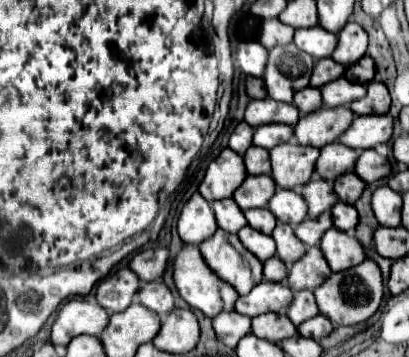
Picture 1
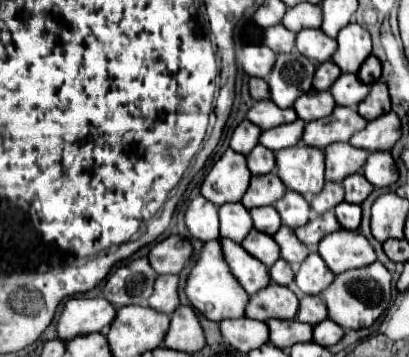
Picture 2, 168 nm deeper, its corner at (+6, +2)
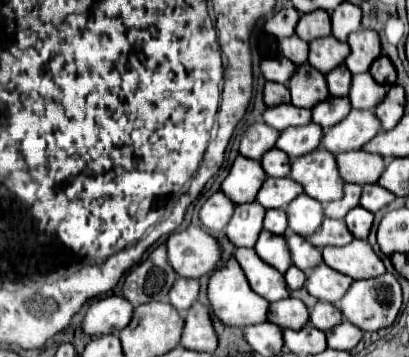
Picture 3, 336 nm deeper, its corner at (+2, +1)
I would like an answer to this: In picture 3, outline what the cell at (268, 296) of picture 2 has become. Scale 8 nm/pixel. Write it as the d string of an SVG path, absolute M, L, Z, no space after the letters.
M289 297L283 301L271 303L267 319L279 325L281 329L303 329L309 321L309 311L303 305L303 301Z

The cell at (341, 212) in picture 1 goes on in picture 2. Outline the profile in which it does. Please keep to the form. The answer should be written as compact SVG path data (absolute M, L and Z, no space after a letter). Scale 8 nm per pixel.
M341 202L341 204L335 206L335 216L337 216L341 228L345 228L345 230L357 230L357 226L361 222L361 208L357 204Z

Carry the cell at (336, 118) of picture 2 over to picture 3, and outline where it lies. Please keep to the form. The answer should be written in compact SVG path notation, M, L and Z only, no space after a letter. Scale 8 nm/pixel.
M353 109L341 123L325 131L323 147L333 155L343 151L357 151L363 149L379 131L381 123L373 111Z

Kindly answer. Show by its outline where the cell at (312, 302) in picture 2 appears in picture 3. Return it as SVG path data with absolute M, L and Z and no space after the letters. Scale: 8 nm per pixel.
M319 301L319 303L313 307L309 319L311 319L311 323L313 323L317 329L329 331L329 329L333 329L335 325L341 323L343 315L341 315L341 311L339 311L335 305L325 303L325 301Z

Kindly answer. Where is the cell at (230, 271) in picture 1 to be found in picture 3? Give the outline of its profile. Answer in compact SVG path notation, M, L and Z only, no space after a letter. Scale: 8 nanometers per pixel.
M237 249L235 253L251 289L265 297L269 303L273 301L281 301L285 297L289 297L287 291L287 283L283 279L283 273L279 273L277 269L269 267L257 253L255 249Z

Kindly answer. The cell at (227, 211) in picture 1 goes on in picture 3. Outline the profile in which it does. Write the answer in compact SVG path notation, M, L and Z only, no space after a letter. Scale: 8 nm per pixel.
M257 201L237 205L229 225L225 227L225 233L237 247L253 247L263 229L263 217L265 207L261 207Z

